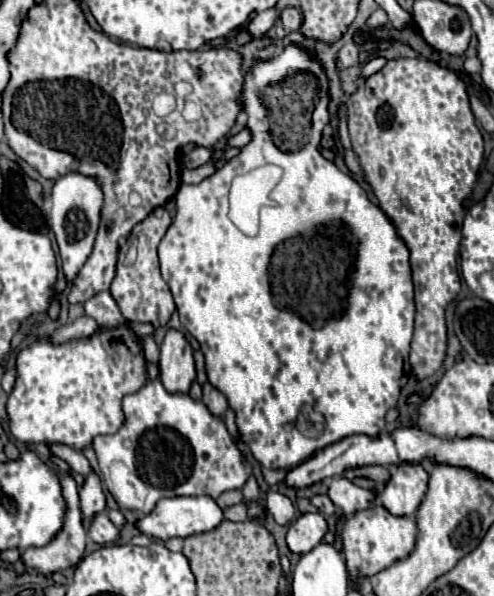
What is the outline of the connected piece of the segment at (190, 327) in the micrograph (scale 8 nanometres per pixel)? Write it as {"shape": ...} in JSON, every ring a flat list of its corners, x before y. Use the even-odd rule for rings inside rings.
{"shape":[[292,45,286,47,274,61,256,63,252,73,246,73,244,81,242,103,244,111,248,113,248,129,252,131,252,141,240,149,238,157,230,159,212,177,204,179,198,185,182,185,178,189,176,217,158,247,158,255,162,277,170,285,176,307,180,307,180,321,184,329,198,339,200,349,206,357,208,381,216,389,222,389,222,393,226,393,228,405,236,411,238,431,244,443,250,447,254,459,268,469,292,469,308,461,316,451,348,435,378,435,382,431,386,423,386,411,398,403,400,391,412,375,408,357,414,331,414,289,410,279,408,249,402,245,402,239,398,239,390,219,374,203,368,201,366,193,350,175,342,173,332,161,326,161,318,151,322,129,328,123,326,107,329,104,328,81,320,62,310,52],[300,73,302,77,298,77,294,85,286,85,286,89,278,91,282,95,300,95,304,103,302,107,310,105,310,111,314,111,308,141,302,147,288,143,280,145,278,141,272,141,274,119,262,95,264,89,282,85,284,81,294,79],[268,163,282,169,280,183,276,185,272,195,276,198,276,208,261,208,258,235,248,237,228,219,230,185,234,177],[332,219,340,219,348,225,348,233,356,239,358,245,358,257,354,273,350,275,346,313,340,319,326,321,320,329,312,329,300,317,282,313,274,307,266,269,270,255,280,241,306,231,316,231,318,227,322,227,322,223]]}

